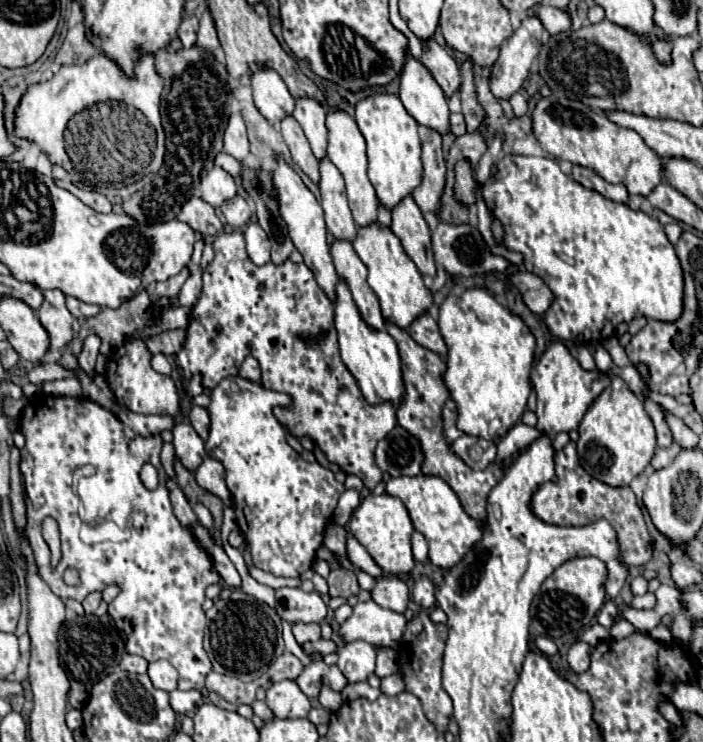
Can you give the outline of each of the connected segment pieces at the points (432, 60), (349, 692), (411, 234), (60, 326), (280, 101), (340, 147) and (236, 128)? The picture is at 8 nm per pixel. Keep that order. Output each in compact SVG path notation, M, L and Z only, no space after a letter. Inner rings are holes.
M425 39L421 43L423 43L423 55L421 55L423 65L431 71L433 79L449 97L455 89L461 87L461 75L455 59L435 39Z
M349 683L341 689L341 697L345 701L353 701L357 697L367 697L367 699L375 701L379 695L381 695L380 689L371 687L369 683Z
M409 195L409 199L401 199L401 203L397 203L397 207L393 207L391 211L391 231L401 239L405 253L415 261L417 269L423 275L431 275L435 277L435 259L433 259L433 251L431 251L431 231L423 219L421 209L417 207L417 203L413 201L413 197Z
M57 289L43 291L43 295L45 295L45 301L39 307L37 315L51 337L51 349L59 349L73 339L71 323L75 317L65 307L65 293L63 291L57 291Z
M263 67L251 75L251 87L253 87L253 99L261 115L267 117L271 125L281 121L285 115L289 115L295 107L295 99L291 97L287 85L279 77L277 71Z
M329 109L327 111L327 119L325 119L325 127L327 127L327 157L335 163L335 167L341 171L345 185L347 185L347 197L349 197L349 209L353 213L353 219L357 225L369 225L377 221L377 195L373 185L369 183L367 177L367 155L365 155L365 139L355 123L355 119L343 111L343 109Z
M233 113L229 117L229 125L225 129L225 153L233 155L237 161L243 161L249 155L247 131L239 113Z

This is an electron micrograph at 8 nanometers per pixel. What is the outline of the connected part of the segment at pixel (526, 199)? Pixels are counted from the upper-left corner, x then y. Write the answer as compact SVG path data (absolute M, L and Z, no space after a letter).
M501 157L495 163L495 173L481 185L481 197L491 215L503 225L503 245L521 253L527 271L539 275L553 291L553 303L543 313L553 337L591 343L601 341L601 337L613 337L619 323L629 323L637 315L659 321L679 319L683 311L683 271L675 247L669 243L663 225L657 219L581 187L581 183L565 175L559 165L547 157Z

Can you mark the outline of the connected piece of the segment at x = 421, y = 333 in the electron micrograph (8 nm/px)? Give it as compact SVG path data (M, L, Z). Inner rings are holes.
M429 313L419 315L411 325L409 325L409 335L423 347L431 349L433 353L439 353L445 357L445 341L441 339L441 333L437 331L437 323Z

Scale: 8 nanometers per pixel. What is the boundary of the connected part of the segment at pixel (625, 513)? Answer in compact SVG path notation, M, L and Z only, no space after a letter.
M567 443L563 451L555 453L555 475L557 481L543 483L535 495L533 495L533 513L553 525L589 525L597 519L607 519L619 537L623 561L627 565L645 565L651 557L651 535L647 531L643 511L635 499L635 493L631 487L609 487L607 483L601 483L585 473L585 469L579 465L575 443Z

